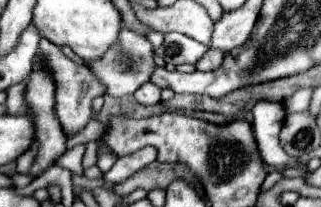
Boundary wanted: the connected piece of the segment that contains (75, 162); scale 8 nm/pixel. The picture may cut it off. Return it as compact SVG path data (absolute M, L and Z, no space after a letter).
M74 146L70 150L66 150L58 160L56 164L70 170L72 174L84 174L84 168L82 168L82 156L84 156L84 146Z

